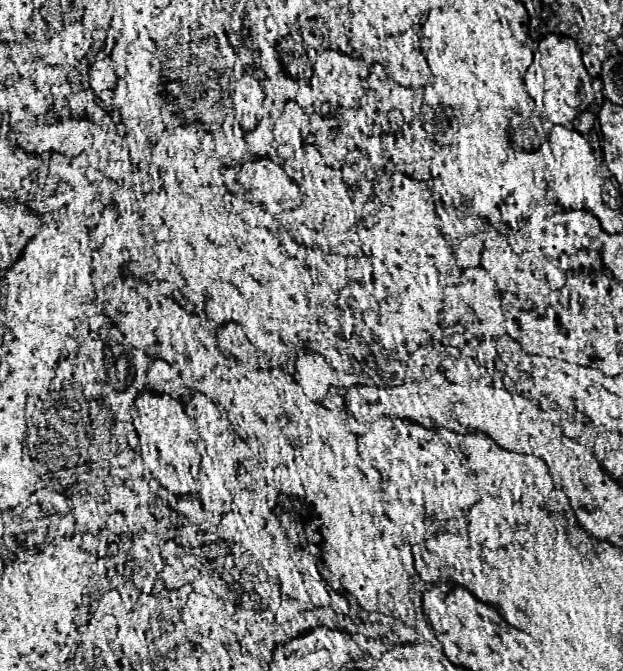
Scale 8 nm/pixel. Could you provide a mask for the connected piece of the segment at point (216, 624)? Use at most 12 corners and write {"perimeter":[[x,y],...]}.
{"perimeter":[[192,593],[182,609],[186,631],[208,635],[226,621],[220,601]]}

